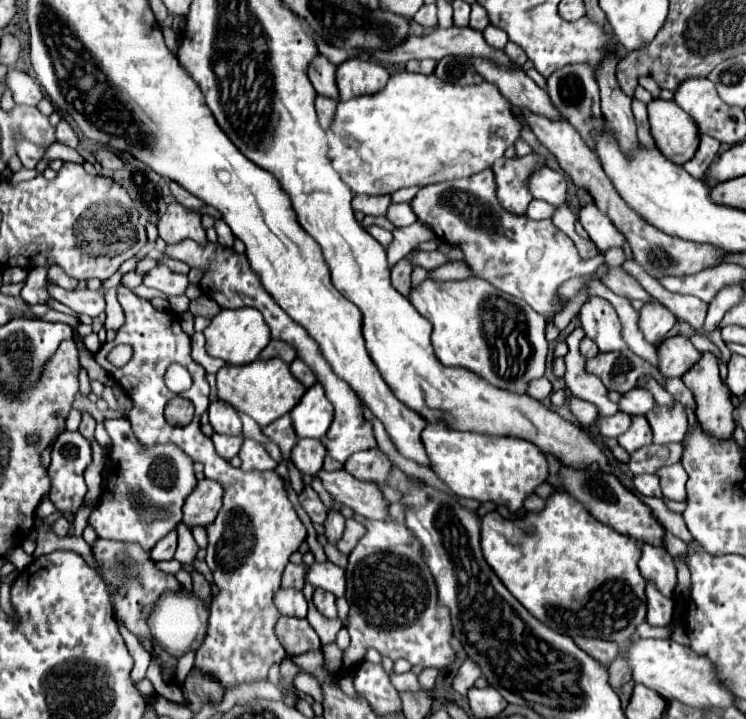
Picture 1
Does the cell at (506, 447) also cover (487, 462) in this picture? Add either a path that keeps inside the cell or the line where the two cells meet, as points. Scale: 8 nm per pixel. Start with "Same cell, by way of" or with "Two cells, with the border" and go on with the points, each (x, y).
Same cell, by way of (496, 456)

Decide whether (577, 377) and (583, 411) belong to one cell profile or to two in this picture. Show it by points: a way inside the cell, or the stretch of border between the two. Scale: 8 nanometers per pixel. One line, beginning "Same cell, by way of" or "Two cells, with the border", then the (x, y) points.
Two cells, with the border (570, 395), (576, 396), (581, 400), (586, 400), (587, 402), (591, 402), (591, 404), (594, 404), (597, 407), (598, 414), (595, 418), (595, 421)

